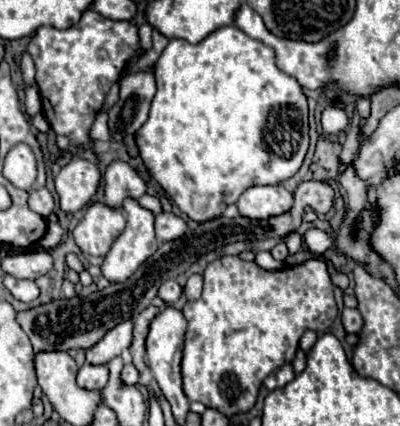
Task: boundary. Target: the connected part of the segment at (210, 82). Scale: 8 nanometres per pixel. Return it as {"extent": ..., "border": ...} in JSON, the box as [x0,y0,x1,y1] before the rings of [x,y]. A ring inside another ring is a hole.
{"extent":[135,26,309,220],"border":[[[223,26],[199,44],[169,40],[155,64],[155,82],[157,94],[149,118],[135,140],[151,176],[191,220],[213,220],[247,188],[279,184],[301,168],[309,148],[309,108],[303,88],[277,68],[273,48],[249,38],[241,28]]]}

